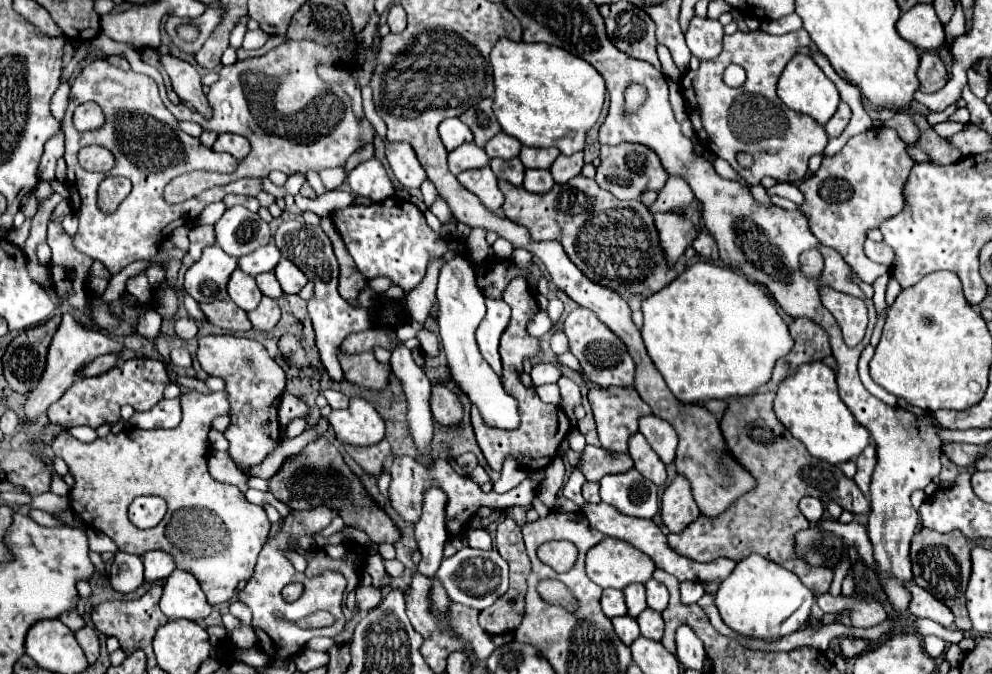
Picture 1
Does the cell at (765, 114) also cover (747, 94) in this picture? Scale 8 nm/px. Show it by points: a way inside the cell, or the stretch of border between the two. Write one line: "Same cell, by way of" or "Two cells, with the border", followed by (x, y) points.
Same cell, by way of (761, 101)

